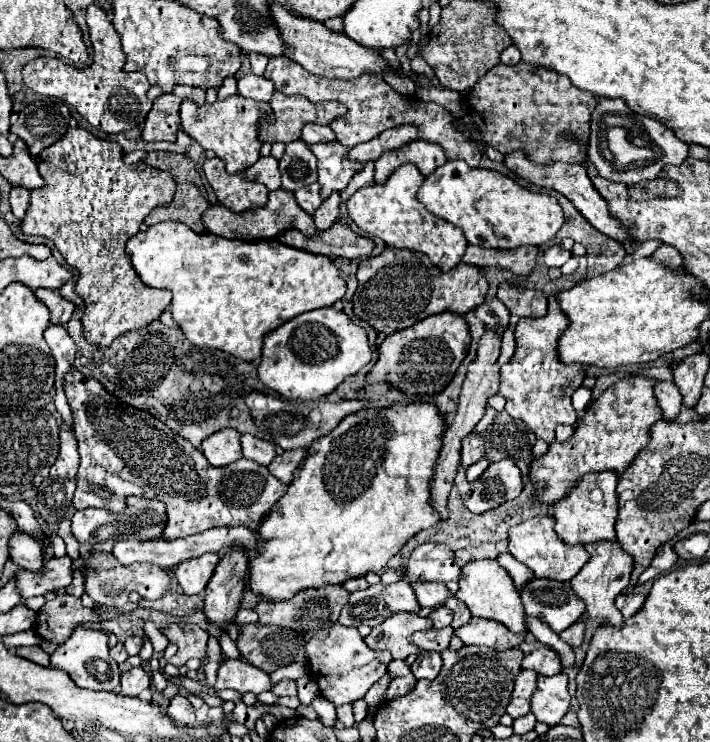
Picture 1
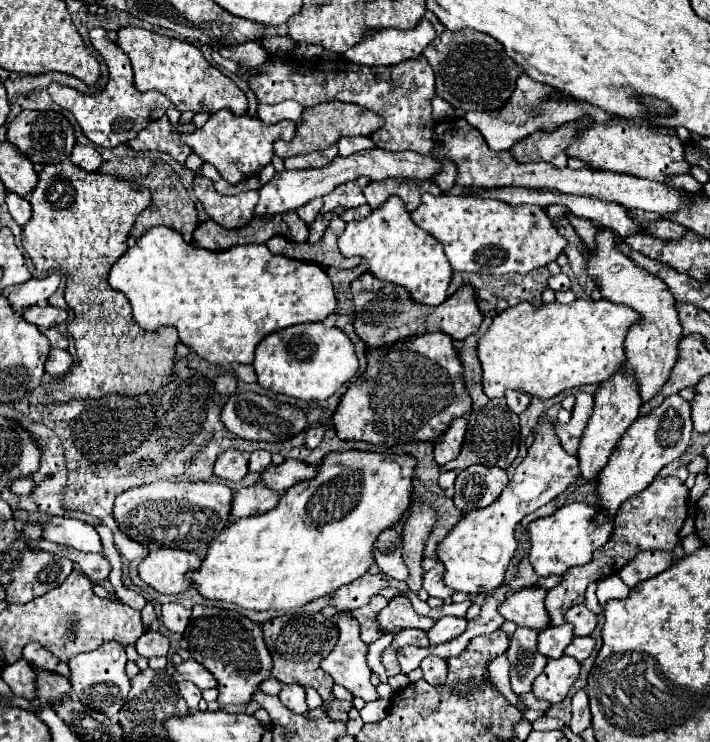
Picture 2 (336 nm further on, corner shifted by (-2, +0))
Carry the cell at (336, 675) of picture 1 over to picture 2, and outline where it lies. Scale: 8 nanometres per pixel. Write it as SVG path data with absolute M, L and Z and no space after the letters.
M340 612L334 616L334 624L340 632L338 636L338 642L334 646L334 650L328 654L328 658L322 660L322 668L334 678L334 684L340 684L344 686L346 690L350 690L354 696L366 700L366 702L372 702L378 698L378 692L376 688L372 686L370 682L370 668L366 664L366 652L368 652L368 646L360 640L360 628L358 628L358 622L354 620L352 612Z

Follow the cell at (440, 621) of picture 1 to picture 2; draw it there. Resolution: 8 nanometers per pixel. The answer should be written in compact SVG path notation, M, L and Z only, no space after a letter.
M444 616L440 618L430 630L428 630L428 638L430 644L442 644L446 640L452 640L456 636L460 636L466 628L466 618L458 618L458 616Z

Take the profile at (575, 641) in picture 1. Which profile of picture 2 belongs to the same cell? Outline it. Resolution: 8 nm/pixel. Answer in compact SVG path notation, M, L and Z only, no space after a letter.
M574 636L572 642L568 644L568 648L564 650L564 654L576 658L578 662L582 662L582 660L586 660L590 656L592 650L594 650L594 638L592 636L582 636L582 638Z

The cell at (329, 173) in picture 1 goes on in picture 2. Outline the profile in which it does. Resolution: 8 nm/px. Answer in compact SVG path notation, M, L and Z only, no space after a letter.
M352 180L352 182L346 182L338 188L334 188L330 194L324 196L324 206L322 206L322 212L330 212L334 210L336 206L344 206L344 208L358 208L362 204L366 204L366 198L362 194L362 182L358 180Z

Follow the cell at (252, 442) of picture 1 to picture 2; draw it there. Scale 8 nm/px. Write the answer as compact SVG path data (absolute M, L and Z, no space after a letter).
M254 450L254 452L250 452L250 456L248 456L250 472L264 472L270 464L272 464L270 452L266 452L266 450Z

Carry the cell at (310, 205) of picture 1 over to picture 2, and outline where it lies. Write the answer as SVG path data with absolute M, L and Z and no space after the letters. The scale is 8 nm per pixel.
M314 198L314 200L310 200L310 204L304 204L304 206L298 208L296 212L298 212L298 216L300 216L306 224L310 224L310 222L318 216L320 208L322 208L322 198Z

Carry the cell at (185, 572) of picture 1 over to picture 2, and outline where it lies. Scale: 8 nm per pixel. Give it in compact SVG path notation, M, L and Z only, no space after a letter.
M160 548L148 554L148 558L138 566L138 574L160 594L180 594L192 586L186 574L198 570L200 564L202 558L196 552Z

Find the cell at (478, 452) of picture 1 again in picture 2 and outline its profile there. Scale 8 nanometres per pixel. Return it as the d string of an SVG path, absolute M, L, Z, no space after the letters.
M456 418L450 424L450 428L444 432L442 440L438 440L438 444L434 448L434 460L438 464L446 464L446 462L454 460L458 456L458 452L462 450L464 434L466 434L466 420L464 418Z

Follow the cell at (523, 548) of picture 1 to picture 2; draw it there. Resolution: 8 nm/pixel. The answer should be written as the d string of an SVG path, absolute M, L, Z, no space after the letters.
M574 502L574 504L566 504L566 506L558 508L552 516L538 518L530 524L528 534L530 534L532 548L530 548L528 560L538 576L542 576L542 578L548 578L552 574L562 576L570 568L584 566L592 560L592 552L596 548L602 548L608 542L608 536L612 532L610 522L604 526L598 526L594 522L596 512L598 512L596 506L586 506L586 504Z

